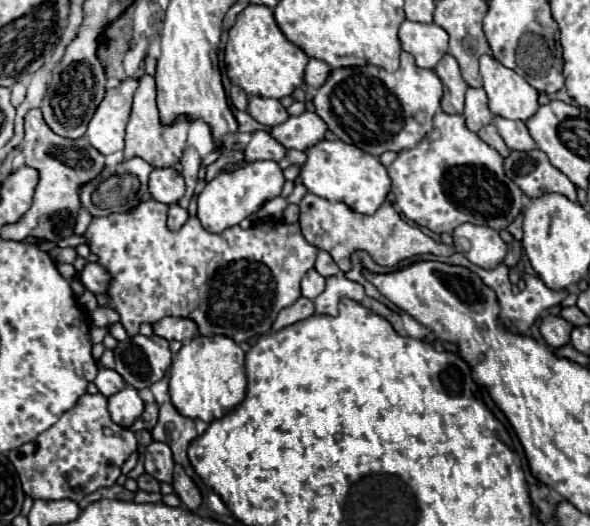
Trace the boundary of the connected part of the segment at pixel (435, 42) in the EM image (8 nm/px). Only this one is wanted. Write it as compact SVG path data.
M404 20L398 32L402 50L416 58L420 68L432 70L448 52L448 34L436 24L420 24Z

